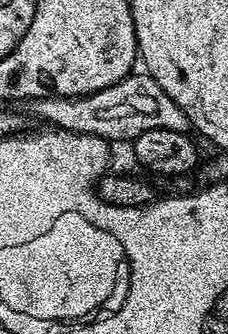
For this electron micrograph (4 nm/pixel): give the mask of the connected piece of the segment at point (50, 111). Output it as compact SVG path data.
M133 72L110 88L82 97L62 97L47 94L42 98L29 99L27 111L35 117L44 118L55 129L70 131L72 134L94 135L106 139L110 144L131 143L144 132L165 128L174 132L189 133L189 117L178 104L159 87L158 82L147 72Z

